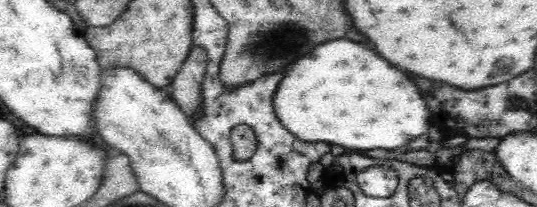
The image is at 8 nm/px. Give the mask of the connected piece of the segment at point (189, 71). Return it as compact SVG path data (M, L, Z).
M192 46L188 58L183 62L181 69L170 83L171 89L173 89L172 100L188 116L191 123L204 116L202 113L204 108L202 83L207 61L207 56L203 55L203 50Z

